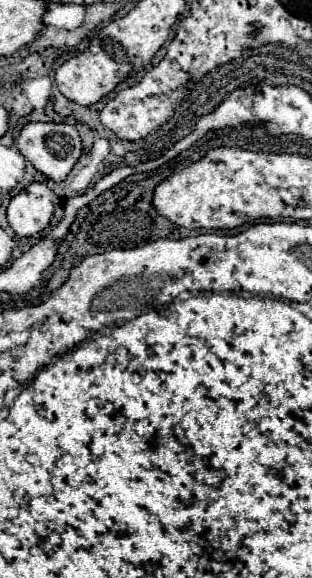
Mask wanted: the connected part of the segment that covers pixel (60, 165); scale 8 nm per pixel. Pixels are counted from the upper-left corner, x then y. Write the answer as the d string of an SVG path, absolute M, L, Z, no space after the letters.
M27 123L19 133L17 149L33 163L37 171L53 181L63 181L83 151L75 125L67 123Z

